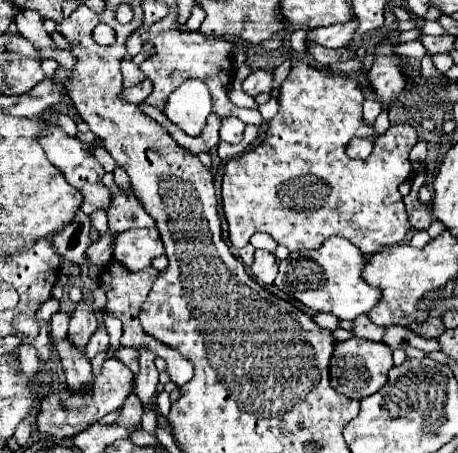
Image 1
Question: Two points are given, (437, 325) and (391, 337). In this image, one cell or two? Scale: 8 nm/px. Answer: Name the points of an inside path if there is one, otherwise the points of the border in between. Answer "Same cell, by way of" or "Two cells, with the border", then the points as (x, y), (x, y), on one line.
Two cells, with the border (406, 326), (407, 329), (410, 329), (411, 331), (413, 331), (413, 333), (416, 333), (419, 337), (424, 337), (426, 340), (439, 340)

